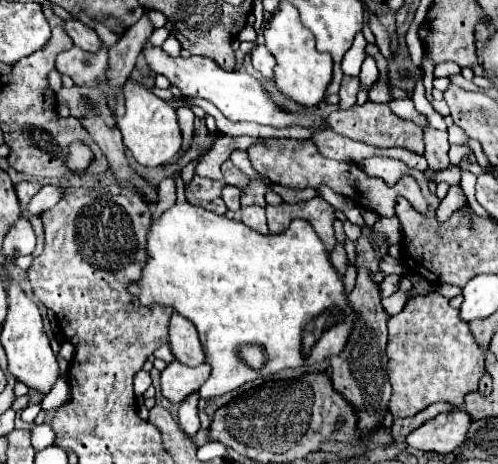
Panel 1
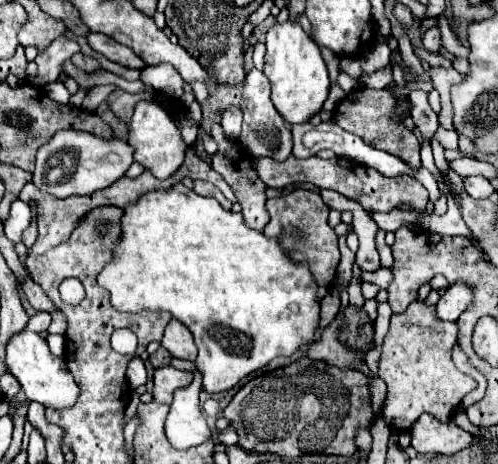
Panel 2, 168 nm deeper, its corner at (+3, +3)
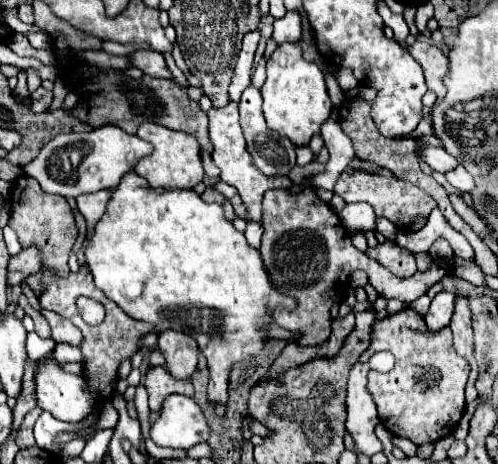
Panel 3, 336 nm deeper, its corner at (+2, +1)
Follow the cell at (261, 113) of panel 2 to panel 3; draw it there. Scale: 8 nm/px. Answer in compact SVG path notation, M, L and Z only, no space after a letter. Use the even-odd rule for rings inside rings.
M248 86L240 98L240 126L244 130L244 138L246 138L246 150L252 156L254 166L264 174L264 176L288 176L288 172L296 166L296 152L294 152L294 144L288 142L286 138L280 138L278 134L272 134L272 130L268 130L264 116L262 116L262 96L260 90L256 90L254 86Z

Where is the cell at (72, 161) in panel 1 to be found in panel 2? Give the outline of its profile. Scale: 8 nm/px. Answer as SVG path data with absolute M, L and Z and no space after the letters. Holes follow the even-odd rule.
M59 130L47 146L41 146L37 152L37 168L33 172L33 184L43 192L49 192L55 198L83 196L107 188L117 178L121 178L127 168L133 164L131 146L123 140L103 140L89 132L81 130ZM69 154L69 164L63 162L63 156ZM47 172L53 172L53 182L49 182Z

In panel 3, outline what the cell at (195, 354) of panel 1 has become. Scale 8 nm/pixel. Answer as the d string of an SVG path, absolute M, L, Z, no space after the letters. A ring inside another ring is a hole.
M174 330L162 332L158 336L158 350L166 358L166 370L174 378L190 378L198 366L198 344L188 334L180 334Z

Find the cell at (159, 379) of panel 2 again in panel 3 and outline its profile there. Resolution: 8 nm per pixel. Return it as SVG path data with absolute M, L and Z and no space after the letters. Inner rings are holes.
M150 368L146 372L144 378L144 386L148 390L148 398L150 398L150 410L158 412L162 402L170 396L170 394L184 394L184 396L192 396L194 388L190 380L176 380L168 374L166 368Z

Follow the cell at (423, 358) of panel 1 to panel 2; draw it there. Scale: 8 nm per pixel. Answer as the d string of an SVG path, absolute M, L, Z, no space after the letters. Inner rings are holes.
M413 302L405 312L391 316L391 328L381 348L379 376L387 384L383 418L393 430L409 430L423 412L433 414L441 422L447 422L465 394L475 388L475 380L457 370L453 364L455 342L457 324L443 322L437 316L437 306Z

